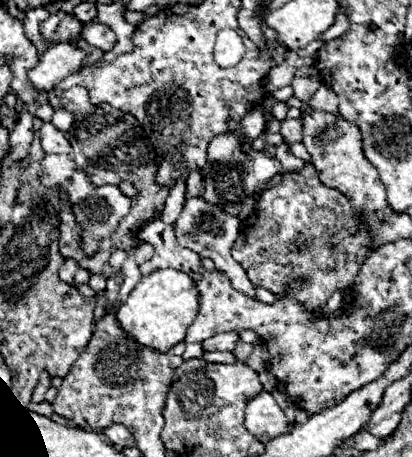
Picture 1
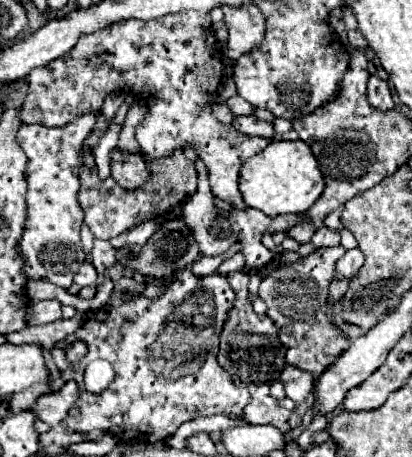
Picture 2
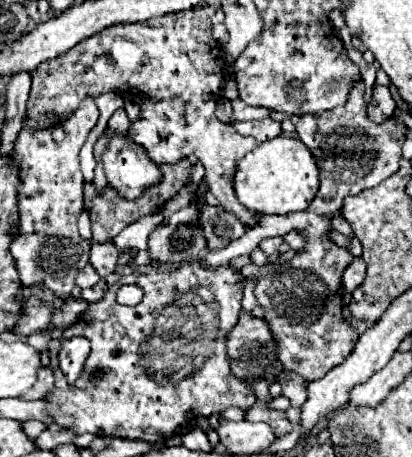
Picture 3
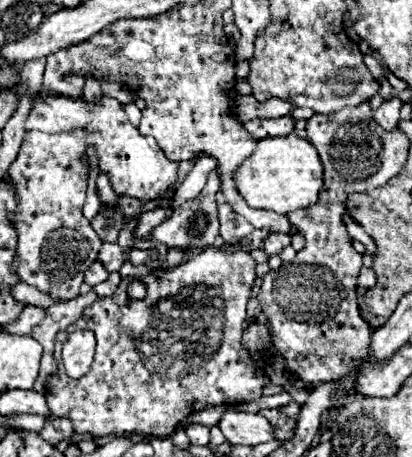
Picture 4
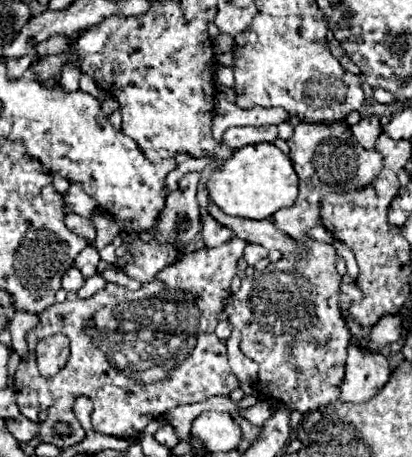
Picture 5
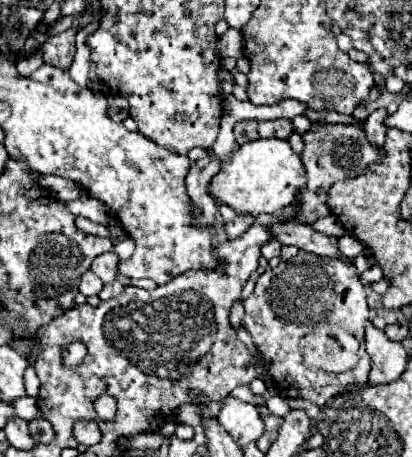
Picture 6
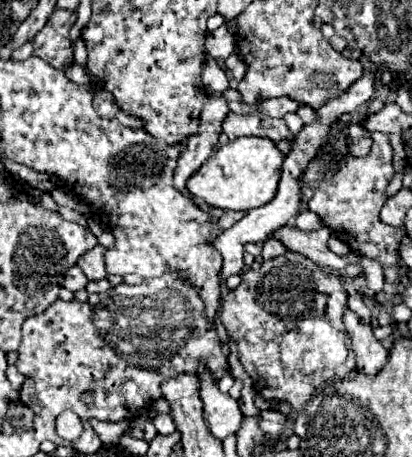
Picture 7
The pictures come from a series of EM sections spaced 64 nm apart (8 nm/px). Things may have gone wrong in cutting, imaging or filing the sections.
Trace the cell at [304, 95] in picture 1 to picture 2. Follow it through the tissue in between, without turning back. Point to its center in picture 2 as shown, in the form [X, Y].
[41, 313]

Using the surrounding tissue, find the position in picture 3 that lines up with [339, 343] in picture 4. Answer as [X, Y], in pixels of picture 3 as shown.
[333, 345]

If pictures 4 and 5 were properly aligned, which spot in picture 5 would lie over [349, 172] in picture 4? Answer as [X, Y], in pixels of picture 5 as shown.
[328, 182]

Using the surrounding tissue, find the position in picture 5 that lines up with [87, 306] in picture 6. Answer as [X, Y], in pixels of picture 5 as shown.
[69, 303]

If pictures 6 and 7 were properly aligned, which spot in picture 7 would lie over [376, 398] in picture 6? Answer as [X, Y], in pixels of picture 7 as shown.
[358, 398]

